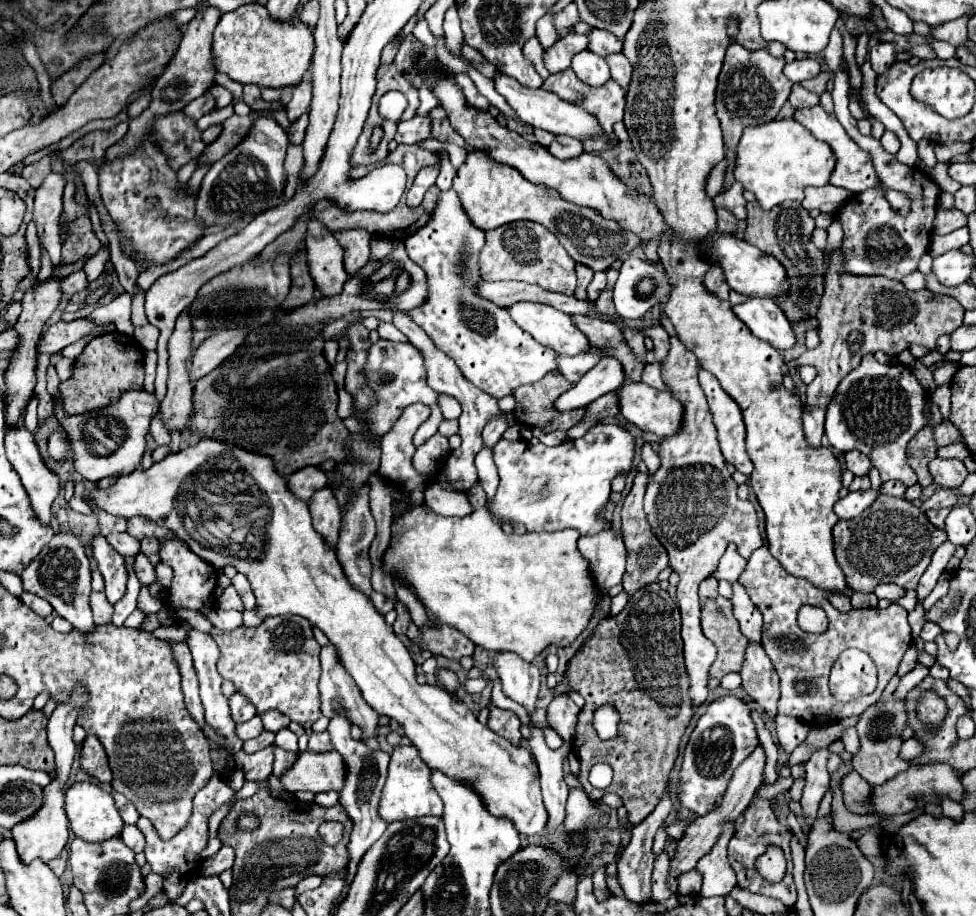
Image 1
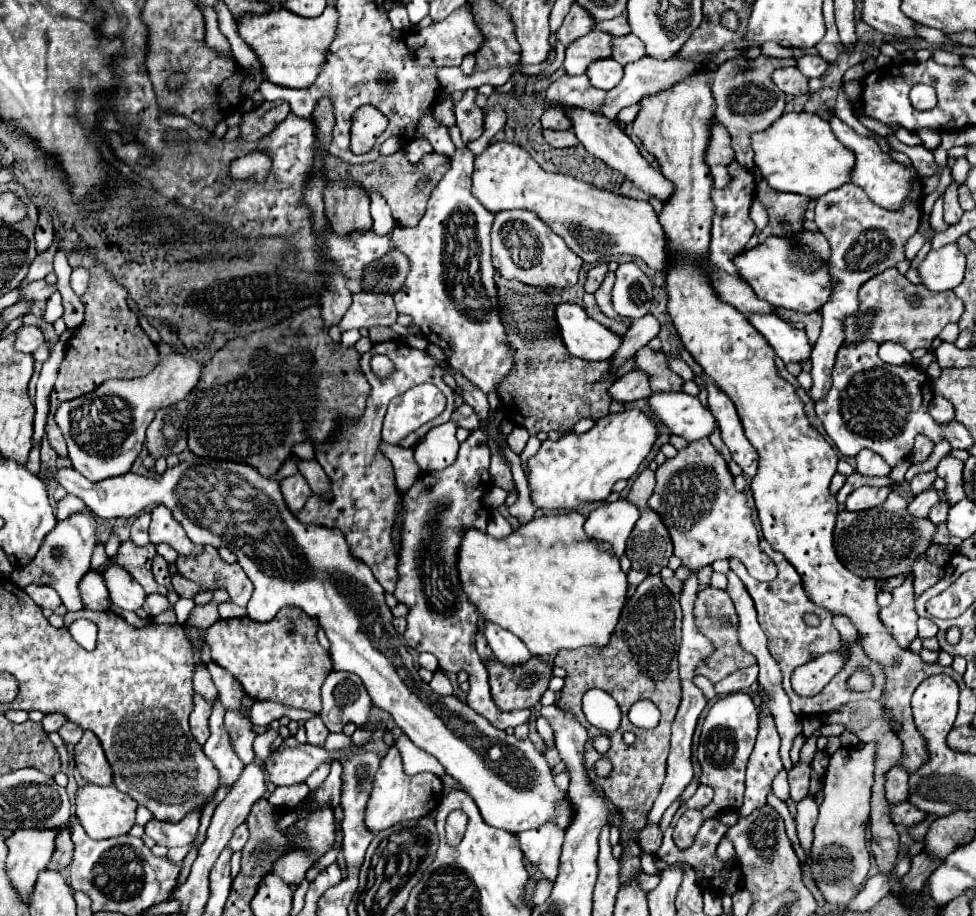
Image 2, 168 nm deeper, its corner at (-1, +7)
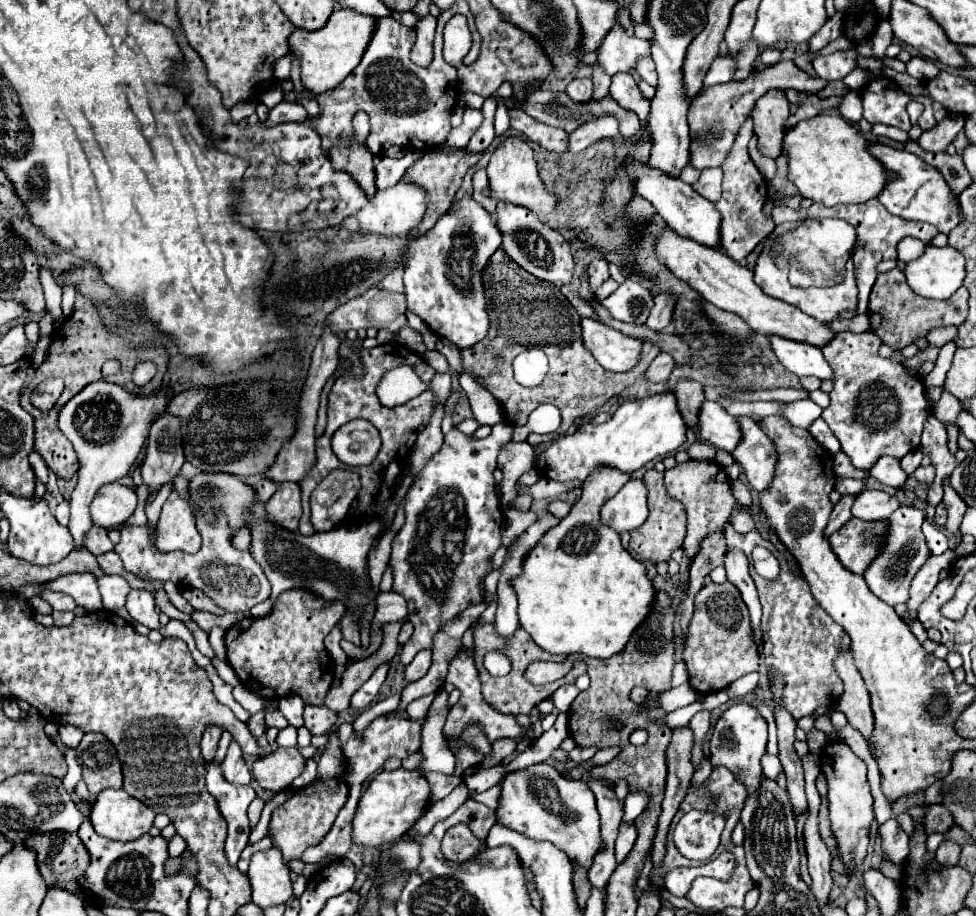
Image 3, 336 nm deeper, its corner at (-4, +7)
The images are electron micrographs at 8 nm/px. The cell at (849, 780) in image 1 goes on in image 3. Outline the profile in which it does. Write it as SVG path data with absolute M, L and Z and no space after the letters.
M926 804L924 806L924 832L934 834L934 832L946 832L952 826L952 816L948 810L944 810L942 804Z

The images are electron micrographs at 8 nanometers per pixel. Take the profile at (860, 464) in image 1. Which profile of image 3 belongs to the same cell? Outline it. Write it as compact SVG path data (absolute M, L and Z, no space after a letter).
M882 456L874 462L874 466L868 470L868 476L872 476L874 480L888 484L892 488L900 488L904 484L904 480L908 478L908 474L900 468L900 462L892 456Z

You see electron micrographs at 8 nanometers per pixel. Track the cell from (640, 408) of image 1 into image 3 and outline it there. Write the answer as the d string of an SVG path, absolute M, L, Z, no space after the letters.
M702 402L698 410L698 422L692 426L692 432L704 440L710 442L716 448L724 448L732 452L736 448L736 442L740 442L740 428L734 416L728 416L724 408L720 408L716 402Z

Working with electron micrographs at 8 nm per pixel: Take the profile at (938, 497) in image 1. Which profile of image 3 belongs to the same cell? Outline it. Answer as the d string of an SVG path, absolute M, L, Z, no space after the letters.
M900 506L894 514L890 514L888 546L884 546L884 554L880 554L880 558L876 558L876 562L872 566L868 566L868 570L864 572L864 580L868 582L870 590L890 606L908 600L908 586L912 582L912 576L930 556L930 550L926 546L924 534L922 534L924 516L926 516L926 512L916 506Z

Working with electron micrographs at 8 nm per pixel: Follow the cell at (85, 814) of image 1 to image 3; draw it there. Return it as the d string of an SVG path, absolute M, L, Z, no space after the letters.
M102 790L90 812L94 830L110 840L136 840L146 834L154 822L154 810L132 798L124 790Z

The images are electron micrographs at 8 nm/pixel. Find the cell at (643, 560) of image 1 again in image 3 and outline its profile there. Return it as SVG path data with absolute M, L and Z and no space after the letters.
M654 468L646 470L642 482L648 488L648 510L650 510L650 514L648 514L648 520L640 528L630 532L630 548L644 562L652 562L652 564L668 562L670 554L682 546L682 540L684 540L684 534L686 534L684 506L680 506L680 502L672 502L666 496L664 476L660 472L656 472Z

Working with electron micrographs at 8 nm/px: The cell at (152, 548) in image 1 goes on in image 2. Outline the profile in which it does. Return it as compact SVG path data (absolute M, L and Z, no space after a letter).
M127 540L127 542L123 542L119 546L119 552L115 554L115 558L113 560L107 560L103 566L99 566L97 572L103 574L105 572L105 566L109 566L111 562L115 562L121 568L125 568L145 588L147 594L153 594L153 592L163 592L165 594L165 588L155 582L153 572L151 572L153 556L155 556L155 546L153 544L135 546L133 540Z

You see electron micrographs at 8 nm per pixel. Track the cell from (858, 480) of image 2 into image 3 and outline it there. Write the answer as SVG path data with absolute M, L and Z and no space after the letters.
M846 494L846 496L842 496L840 502L834 506L834 510L832 510L832 514L830 514L830 522L828 522L828 526L826 526L826 536L830 536L832 532L836 532L842 524L846 524L846 522L852 518L850 506L852 506L854 498L856 498L854 494Z

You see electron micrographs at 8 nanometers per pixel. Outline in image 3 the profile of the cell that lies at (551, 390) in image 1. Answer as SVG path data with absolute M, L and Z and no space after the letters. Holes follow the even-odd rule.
M502 250L488 262L488 270L484 270L484 288L488 298L488 314L492 318L492 326L488 338L476 344L476 354L462 354L464 372L472 376L484 378L486 388L492 396L504 406L502 412L510 424L526 424L528 416L540 404L554 404L562 412L562 424L554 434L530 434L528 442L532 446L542 442L552 442L566 434L566 430L574 424L576 418L586 418L602 408L612 396L618 396L624 388L632 386L638 376L646 372L650 362L658 356L660 348L652 342L642 344L638 364L628 372L608 372L598 366L598 362L580 346L580 316L568 304L560 288L550 282L532 278L526 270L520 270L516 262L512 262ZM526 348L540 348L546 352L550 360L550 370L544 382L536 388L524 388L514 380L512 374L512 358ZM492 354L500 354L504 358L504 366L496 366L492 362Z

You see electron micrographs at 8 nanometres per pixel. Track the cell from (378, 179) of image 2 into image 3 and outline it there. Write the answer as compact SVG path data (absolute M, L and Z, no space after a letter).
M424 152L424 156L412 164L408 170L406 170L406 178L408 182L416 182L416 186L424 188L426 190L426 198L428 198L428 210L426 214L422 216L422 222L418 226L418 230L430 230L434 224L436 224L436 218L440 216L440 212L448 210L448 206L452 204L454 200L454 194L458 192L460 184L462 184L462 178L464 174L468 172L470 166L474 166L476 162L480 160L480 154L472 154L472 158L464 158L462 154L438 154L438 152Z

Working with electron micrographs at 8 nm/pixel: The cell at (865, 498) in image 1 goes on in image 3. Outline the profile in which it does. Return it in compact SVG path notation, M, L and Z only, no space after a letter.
M864 490L856 496L852 506L852 516L860 520L884 520L898 508L896 496L878 490Z

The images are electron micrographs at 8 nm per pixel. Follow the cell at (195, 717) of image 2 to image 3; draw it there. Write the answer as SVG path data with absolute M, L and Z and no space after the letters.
M208 726L208 730L204 730L200 748L202 748L202 756L206 758L206 762L208 762L208 758L214 758L216 748L218 748L218 740L220 740L220 734L222 734L222 728L220 726Z

